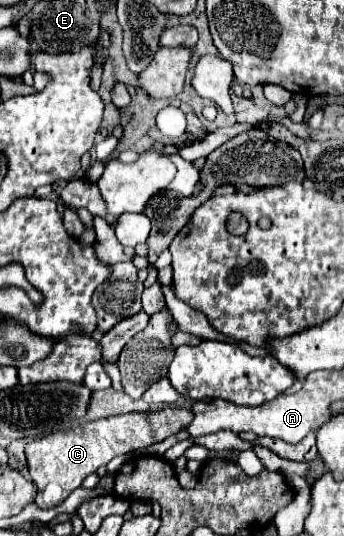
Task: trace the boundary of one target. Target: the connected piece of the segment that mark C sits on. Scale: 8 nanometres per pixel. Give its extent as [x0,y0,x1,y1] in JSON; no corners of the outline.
[25,408,193,508]

